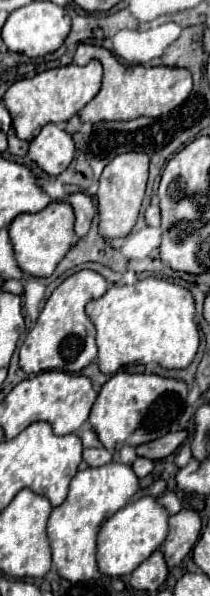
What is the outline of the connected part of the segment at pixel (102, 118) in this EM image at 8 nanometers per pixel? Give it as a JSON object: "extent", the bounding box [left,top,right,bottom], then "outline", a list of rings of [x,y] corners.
{"extent":[74,44,192,124],"outline":[[[80,44],[74,54],[74,62],[90,62],[90,60],[98,60],[102,64],[104,80],[98,96],[80,110],[78,116],[82,122],[92,124],[118,122],[118,120],[134,120],[140,116],[158,118],[180,106],[192,92],[192,76],[186,68],[166,68],[166,66],[146,68],[140,64],[124,66],[106,48],[94,44]]]}

